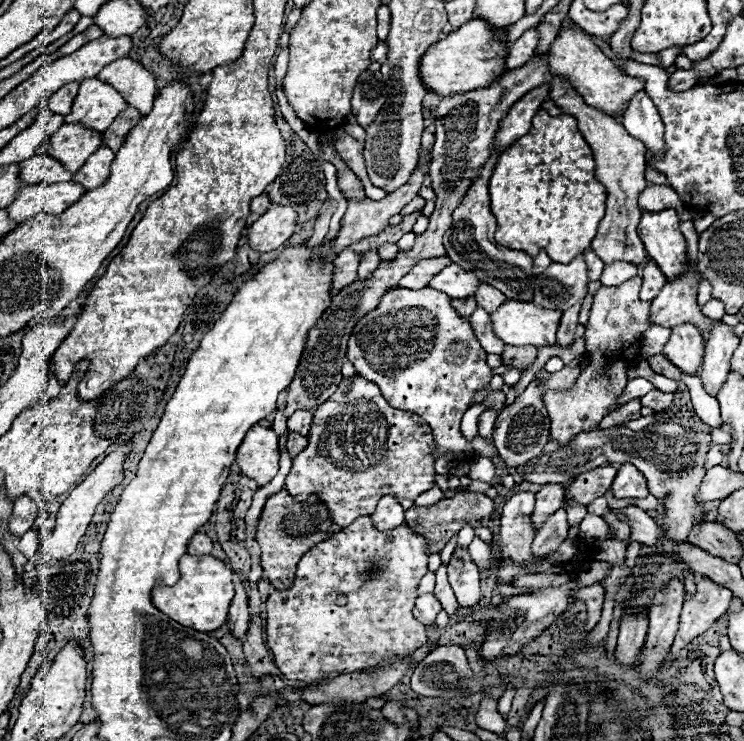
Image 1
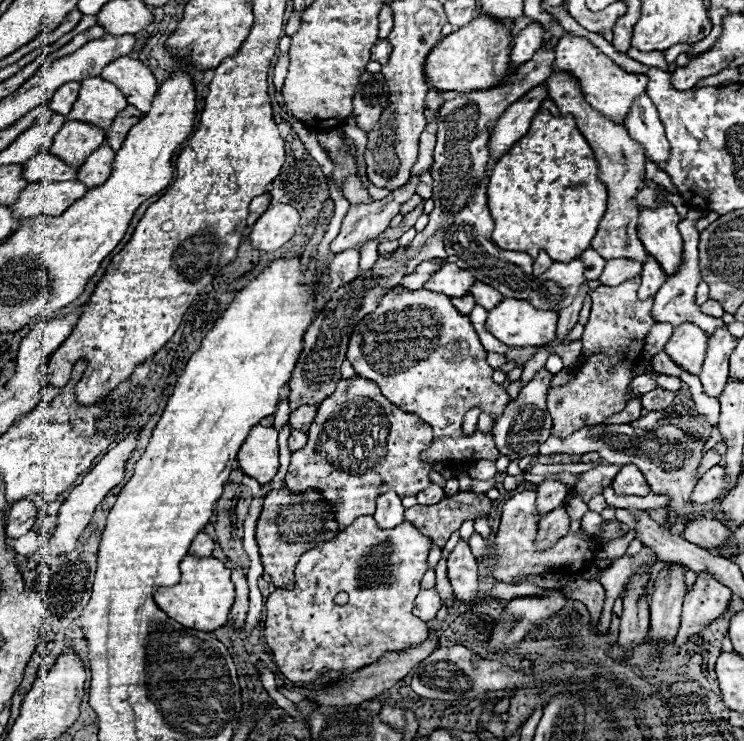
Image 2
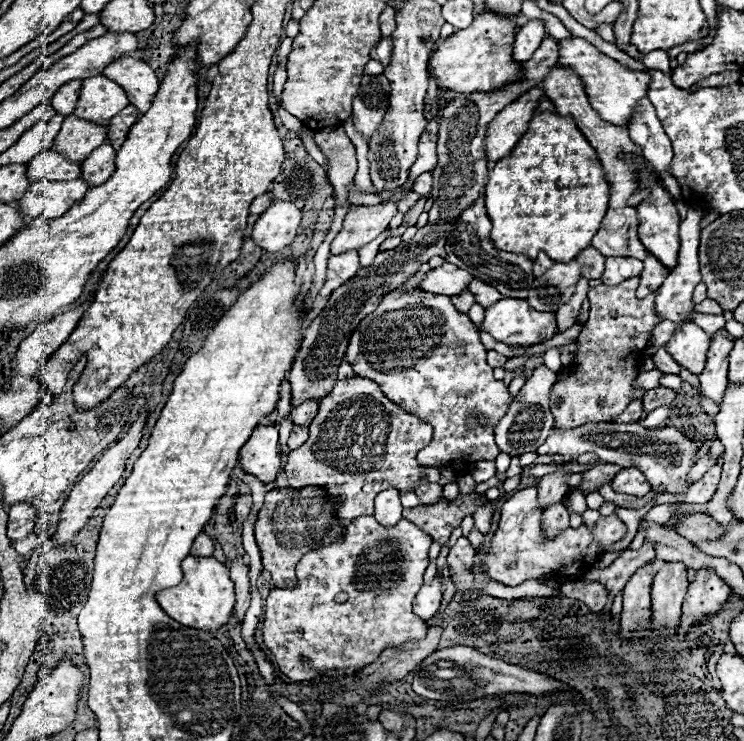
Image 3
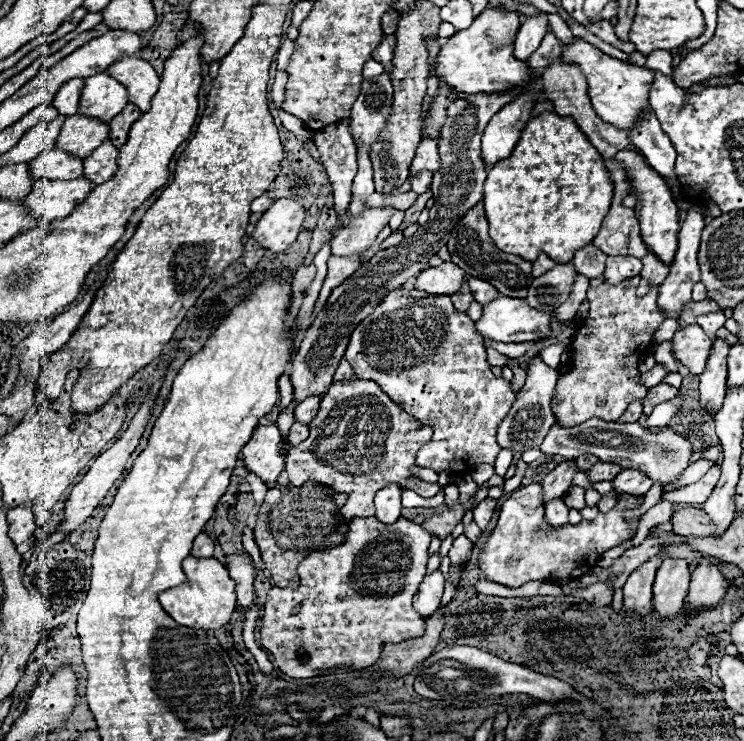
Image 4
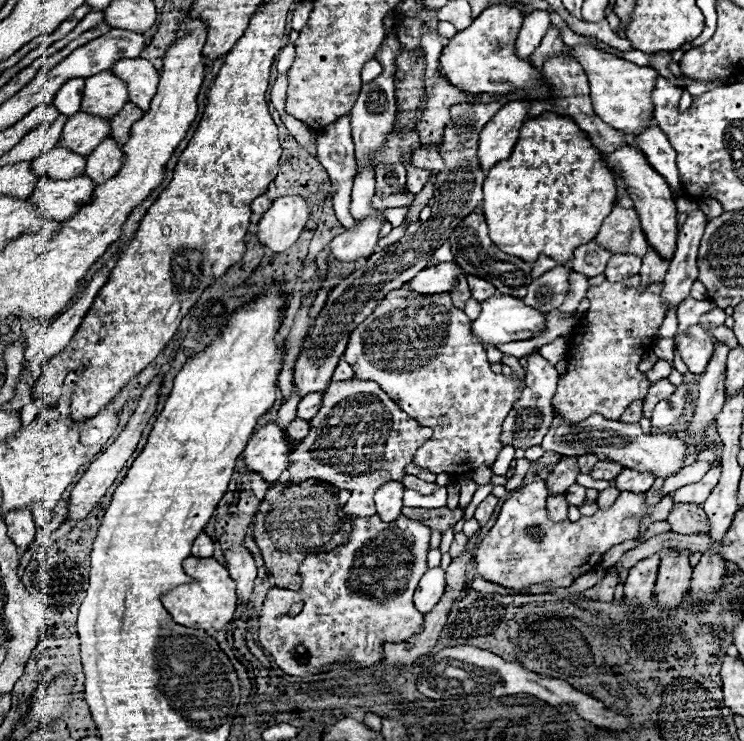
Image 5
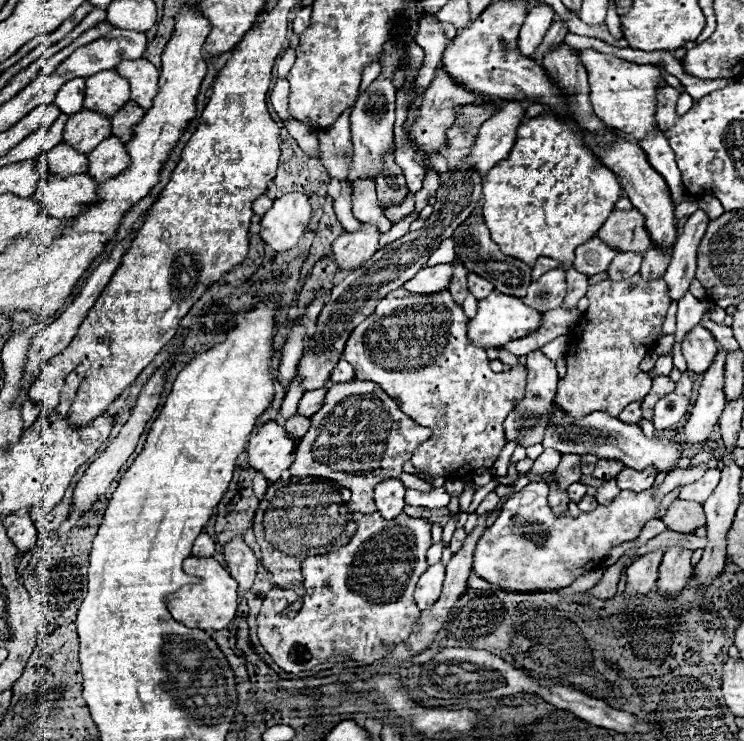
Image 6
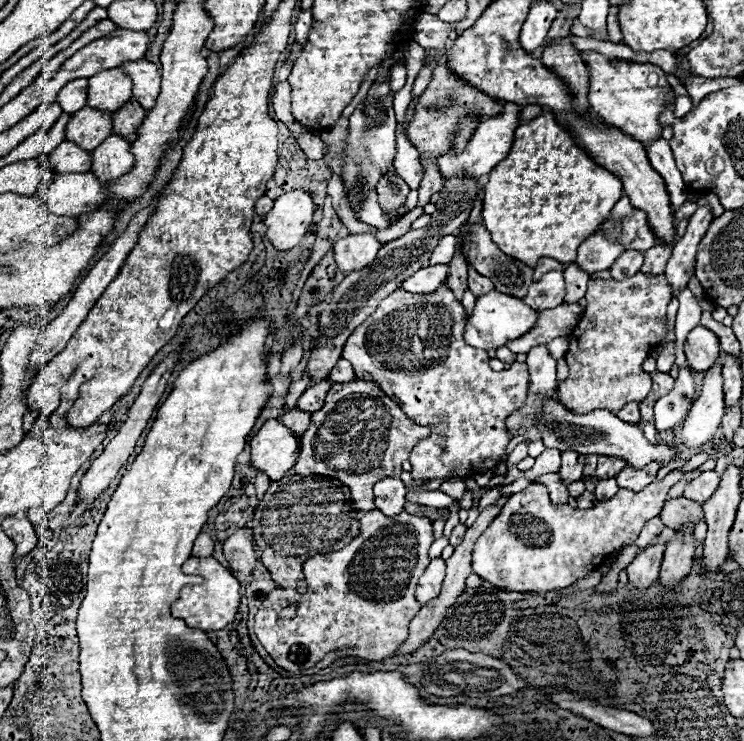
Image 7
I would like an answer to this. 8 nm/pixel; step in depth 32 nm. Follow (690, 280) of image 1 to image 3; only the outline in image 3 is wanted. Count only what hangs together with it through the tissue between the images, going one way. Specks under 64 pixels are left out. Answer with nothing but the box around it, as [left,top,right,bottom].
[656,210,724,336]

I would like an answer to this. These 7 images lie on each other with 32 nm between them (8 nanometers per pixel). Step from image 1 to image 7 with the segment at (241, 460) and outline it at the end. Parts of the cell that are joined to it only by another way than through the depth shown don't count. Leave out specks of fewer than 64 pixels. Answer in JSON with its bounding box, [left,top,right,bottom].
[250,418,298,480]

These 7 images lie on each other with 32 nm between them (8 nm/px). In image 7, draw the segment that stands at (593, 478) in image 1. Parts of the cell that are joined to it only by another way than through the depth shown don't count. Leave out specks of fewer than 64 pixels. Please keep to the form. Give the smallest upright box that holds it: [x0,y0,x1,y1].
[594,456,628,478]

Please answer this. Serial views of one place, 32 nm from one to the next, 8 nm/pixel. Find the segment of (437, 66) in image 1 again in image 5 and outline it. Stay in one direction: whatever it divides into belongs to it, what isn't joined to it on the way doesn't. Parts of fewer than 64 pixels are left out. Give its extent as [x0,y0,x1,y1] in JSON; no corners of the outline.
[440,2,554,102]

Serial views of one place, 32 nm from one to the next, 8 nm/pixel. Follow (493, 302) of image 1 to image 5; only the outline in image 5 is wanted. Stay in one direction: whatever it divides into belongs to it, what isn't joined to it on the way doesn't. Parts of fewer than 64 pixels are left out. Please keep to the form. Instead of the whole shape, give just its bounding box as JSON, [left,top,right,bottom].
[468,276,496,302]

